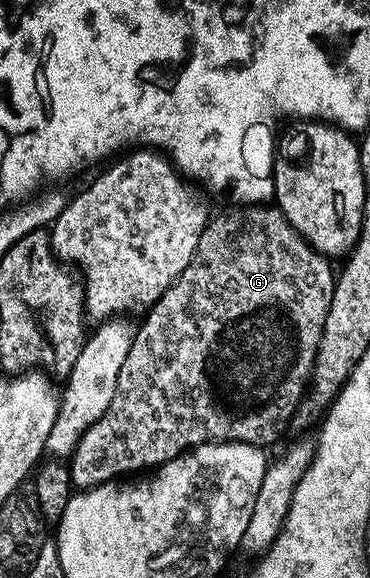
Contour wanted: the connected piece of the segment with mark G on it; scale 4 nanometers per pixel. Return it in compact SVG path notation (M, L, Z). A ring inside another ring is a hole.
M239 204L227 209L231 210L216 218L214 215L208 221L201 232L201 240L197 240L197 252L193 252L193 260L189 260L185 272L181 272L174 284L151 305L146 311L147 319L134 331L129 356L125 356L125 364L121 364L121 376L117 376L117 390L113 392L113 400L109 400L109 408L105 408L101 418L83 433L77 448L69 455L71 484L76 491L91 490L94 486L114 482L120 476L135 476L148 468L163 466L178 454L184 454L191 447L206 442L244 442L267 448L270 447L270 442L275 442L282 436L287 425L292 425L295 411L309 389L311 370L315 366L317 348L321 344L325 316L329 316L329 304L333 300L337 274L334 269L331 271L332 263L291 227L278 206Z

